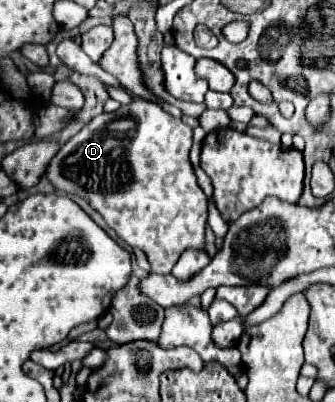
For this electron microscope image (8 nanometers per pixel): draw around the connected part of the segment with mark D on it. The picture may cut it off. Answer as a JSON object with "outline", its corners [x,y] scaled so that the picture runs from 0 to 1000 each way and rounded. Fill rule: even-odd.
{"outline":[[[400,244],[388,259],[358,264],[358,269],[352,269],[346,279],[334,279],[334,284],[310,284],[310,279],[304,279],[299,289],[287,289],[281,299],[269,299],[227,338],[215,338],[215,343],[179,368],[179,378],[155,393],[155,403],[143,408],[143,418],[137,418],[137,443],[149,448],[149,458],[155,458],[161,468],[173,468],[173,473],[185,473],[185,478],[197,478],[197,483],[227,483],[227,488],[239,488],[239,493],[257,493],[257,498],[269,502],[269,512],[316,547],[316,557],[322,557],[376,607],[388,607],[394,617],[418,617],[418,622],[436,632],[436,642],[442,642],[442,652],[448,652],[448,672],[454,672],[460,682],[507,682],[507,672],[519,667],[519,657],[531,652],[537,632],[543,632],[555,617],[609,617],[609,567],[615,567],[615,542],[621,542],[615,507],[621,507],[621,502],[615,502],[615,488],[609,488],[603,468],[597,468],[591,453],[585,453],[585,433],[579,433],[579,418],[573,418],[567,393],[561,393],[567,368],[573,368],[573,318],[567,318],[561,308],[549,308],[543,299],[507,289],[501,279],[490,279],[490,274],[484,274],[472,259],[460,259],[460,254]],[[364,413],[376,413],[376,423],[394,428],[394,448],[388,448],[388,453],[364,453],[364,448],[358,448],[358,418],[364,418]]]}

